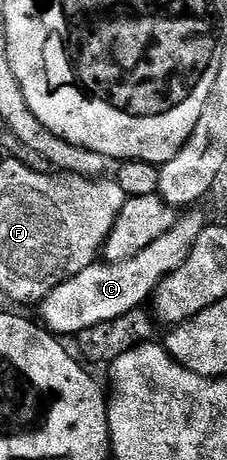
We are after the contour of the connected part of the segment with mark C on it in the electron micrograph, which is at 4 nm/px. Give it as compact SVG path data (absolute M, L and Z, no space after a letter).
M196 210L185 211L169 232L162 234L155 242L150 242L150 246L134 254L134 258L113 264L91 264L86 266L86 270L82 270L82 274L74 274L74 278L66 278L66 282L54 286L54 290L44 295L38 304L41 316L39 319L43 327L60 338L75 337L82 330L90 330L90 326L98 326L98 322L122 318L122 314L141 307L165 276L178 270L190 250L194 250L198 234L202 234L206 227L206 219L204 220L202 213L192 211Z

